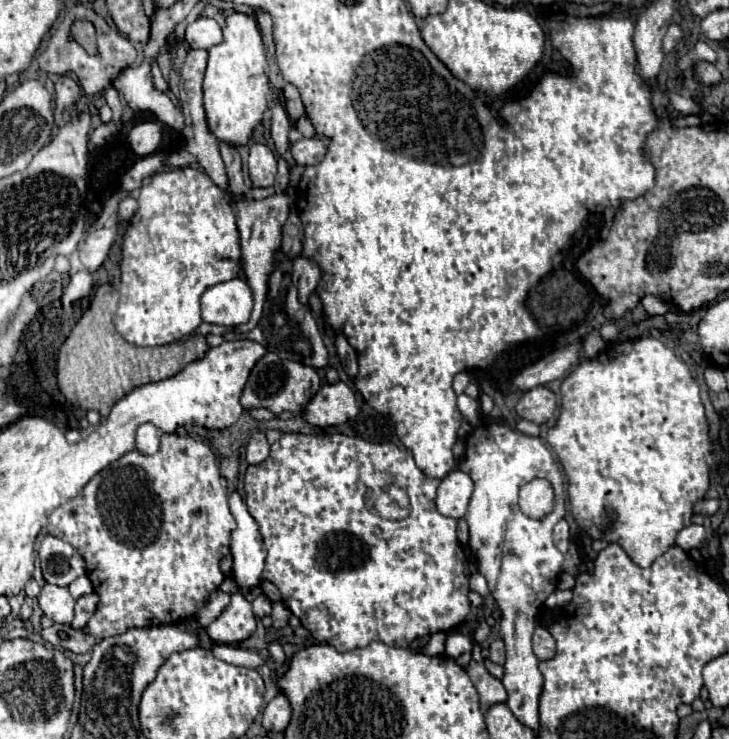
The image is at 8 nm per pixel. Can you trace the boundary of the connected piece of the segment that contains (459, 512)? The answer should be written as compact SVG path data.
M455 469L445 479L441 479L437 489L437 511L445 517L461 519L467 511L473 493L473 481L467 473Z

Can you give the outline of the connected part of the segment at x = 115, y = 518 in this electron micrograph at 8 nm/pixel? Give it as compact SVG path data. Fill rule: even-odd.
M171 433L163 435L161 447L155 455L143 455L137 449L129 451L99 471L77 497L51 513L47 531L71 543L83 555L87 561L87 577L91 579L95 593L101 597L97 611L87 623L89 633L95 635L97 641L125 633L131 627L175 623L181 617L195 615L207 593L215 591L225 579L219 561L229 555L231 531L235 529L235 519L229 511L227 499L227 479L221 475L219 461L211 447L189 435ZM129 465L145 469L155 495L155 505L147 499L141 501L141 497L133 499L137 503L121 503L121 479L127 479L125 469L131 469Z

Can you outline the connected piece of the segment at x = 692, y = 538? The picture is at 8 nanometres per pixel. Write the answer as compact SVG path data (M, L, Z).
M689 525L689 527L685 527L685 529L679 531L675 545L681 547L683 551L689 551L689 549L701 547L706 536L706 531L701 525Z

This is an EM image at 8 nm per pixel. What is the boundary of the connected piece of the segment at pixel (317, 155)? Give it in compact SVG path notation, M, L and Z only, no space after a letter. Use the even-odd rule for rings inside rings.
M319 137L313 139L301 139L295 145L291 145L291 155L297 165L315 165L323 159L323 153L327 153L327 147Z

